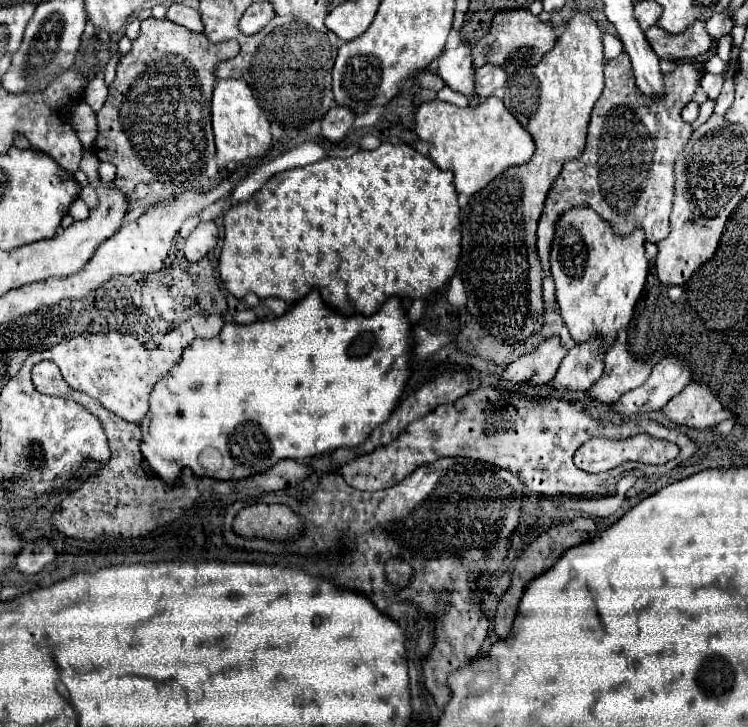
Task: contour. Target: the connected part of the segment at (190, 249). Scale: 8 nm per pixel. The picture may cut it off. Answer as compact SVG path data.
M202 221L186 239L184 243L184 255L188 261L196 263L210 251L214 251L218 243L218 227L214 221Z

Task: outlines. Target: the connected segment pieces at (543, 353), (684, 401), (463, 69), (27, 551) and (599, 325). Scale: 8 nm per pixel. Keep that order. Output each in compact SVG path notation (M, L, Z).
M546 337L534 351L520 355L514 363L510 363L502 377L512 381L530 379L534 385L548 383L556 375L560 361L564 359L566 353L568 347L560 337Z
M690 383L680 395L668 401L664 407L668 419L678 425L688 425L694 429L714 427L732 417L732 411L722 405L718 395L706 383Z
M458 43L454 49L444 49L438 57L438 75L446 81L446 85L466 97L474 97L472 73L474 67L468 43Z
M32 539L18 553L16 569L26 575L34 575L54 559L56 559L56 549L50 545L50 539Z
M588 205L572 207L558 217L550 249L550 271L556 285L556 303L576 343L602 335L606 345L610 345L618 329L628 327L646 281L648 259L644 241L644 229L618 235L612 225Z

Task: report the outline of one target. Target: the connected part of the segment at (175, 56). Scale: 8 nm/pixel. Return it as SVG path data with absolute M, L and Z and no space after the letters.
M144 19L140 25L140 37L132 43L132 49L120 59L116 67L116 79L108 87L108 99L98 111L98 139L96 155L100 161L116 165L114 185L130 197L140 181L188 181L206 169L206 163L214 157L214 135L210 125L210 99L216 83L218 63L236 57L240 51L238 41L210 43L202 33L184 29L168 19Z

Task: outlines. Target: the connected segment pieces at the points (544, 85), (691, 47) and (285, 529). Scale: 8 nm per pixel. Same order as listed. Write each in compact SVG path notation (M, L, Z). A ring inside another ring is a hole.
M576 11L566 23L562 35L556 39L552 51L548 51L536 65L524 67L508 75L504 87L504 105L514 117L520 119L526 131L534 137L536 151L524 165L516 165L498 175L482 191L470 197L468 205L460 211L462 221L462 255L458 271L464 279L468 293L468 311L496 337L506 341L526 339L542 327L542 269L536 251L536 223L540 219L544 197L558 177L562 163L572 157L580 157L586 141L586 127L592 105L602 93L604 55L602 55L602 31L588 11Z
M702 19L688 25L688 29L680 35L672 35L664 29L658 29L658 25L650 27L644 35L656 51L656 55L670 61L694 59L712 47L712 39L706 33L706 21Z
M256 503L236 515L234 531L244 537L290 539L302 531L302 519L286 505Z

